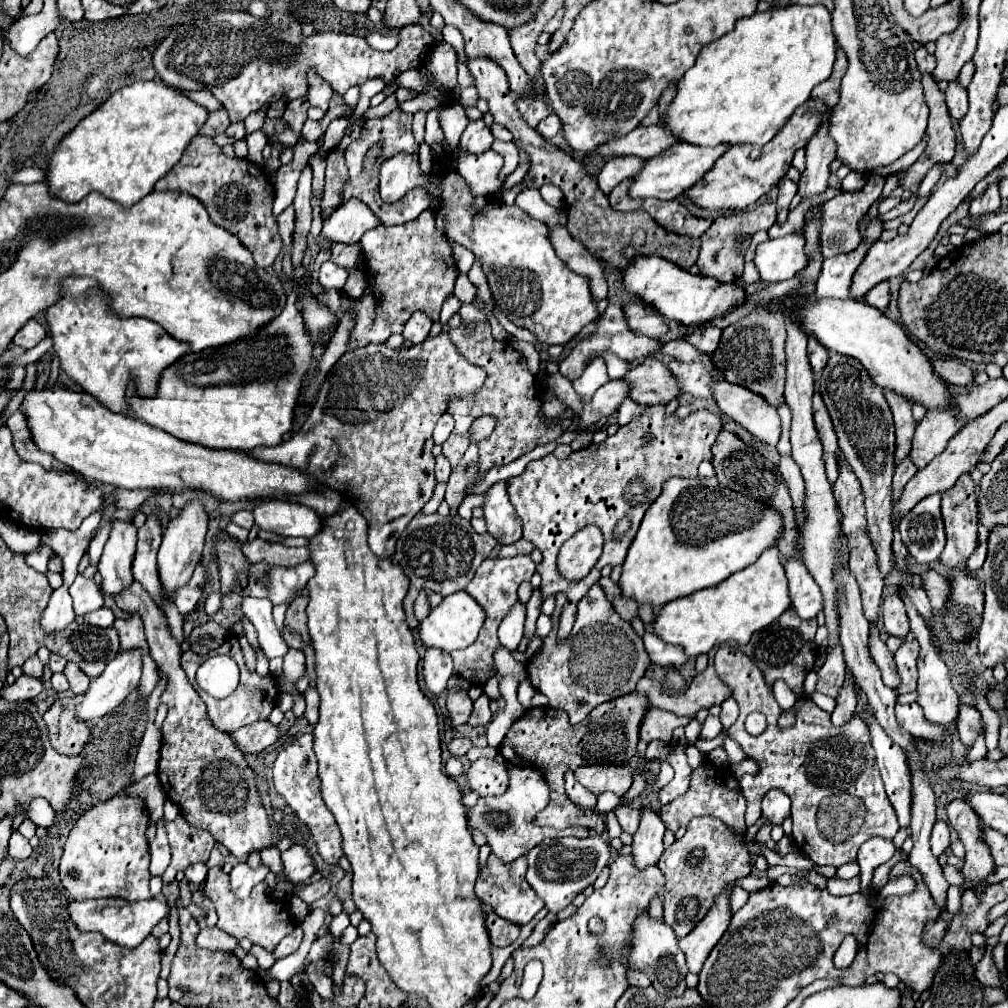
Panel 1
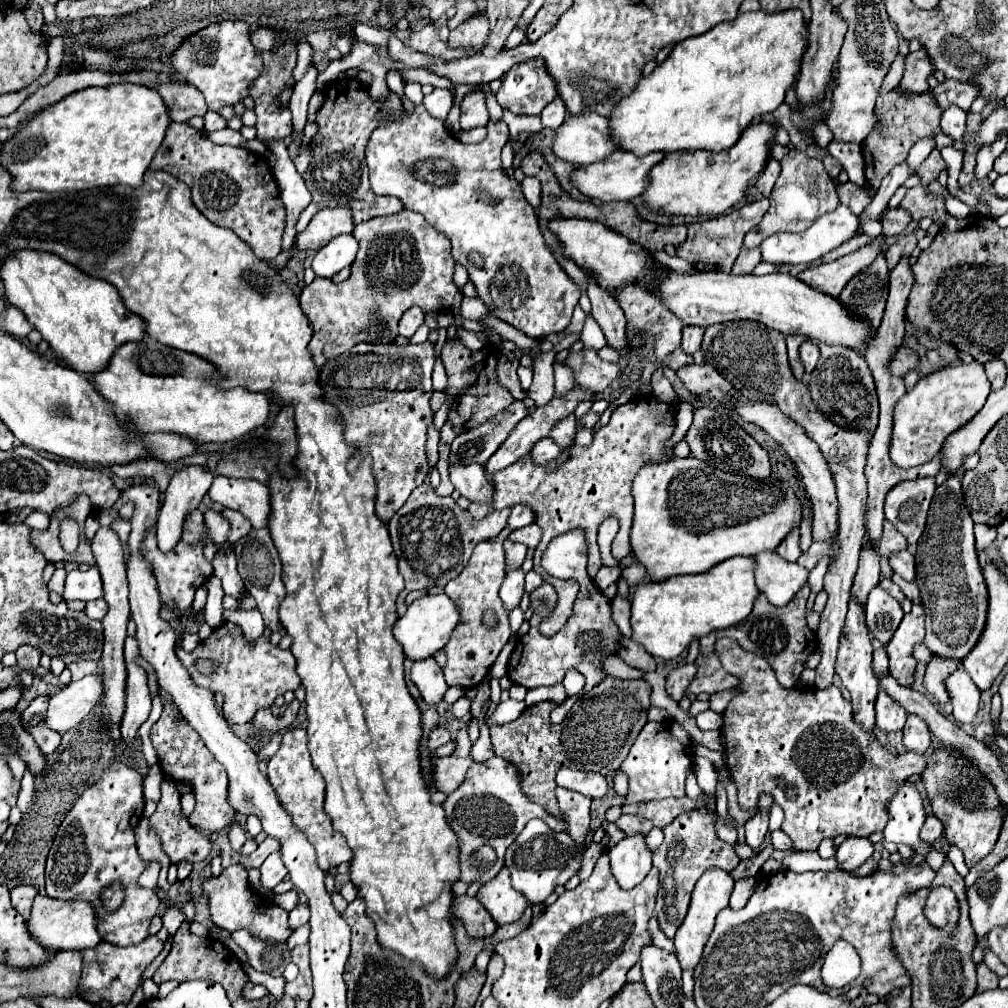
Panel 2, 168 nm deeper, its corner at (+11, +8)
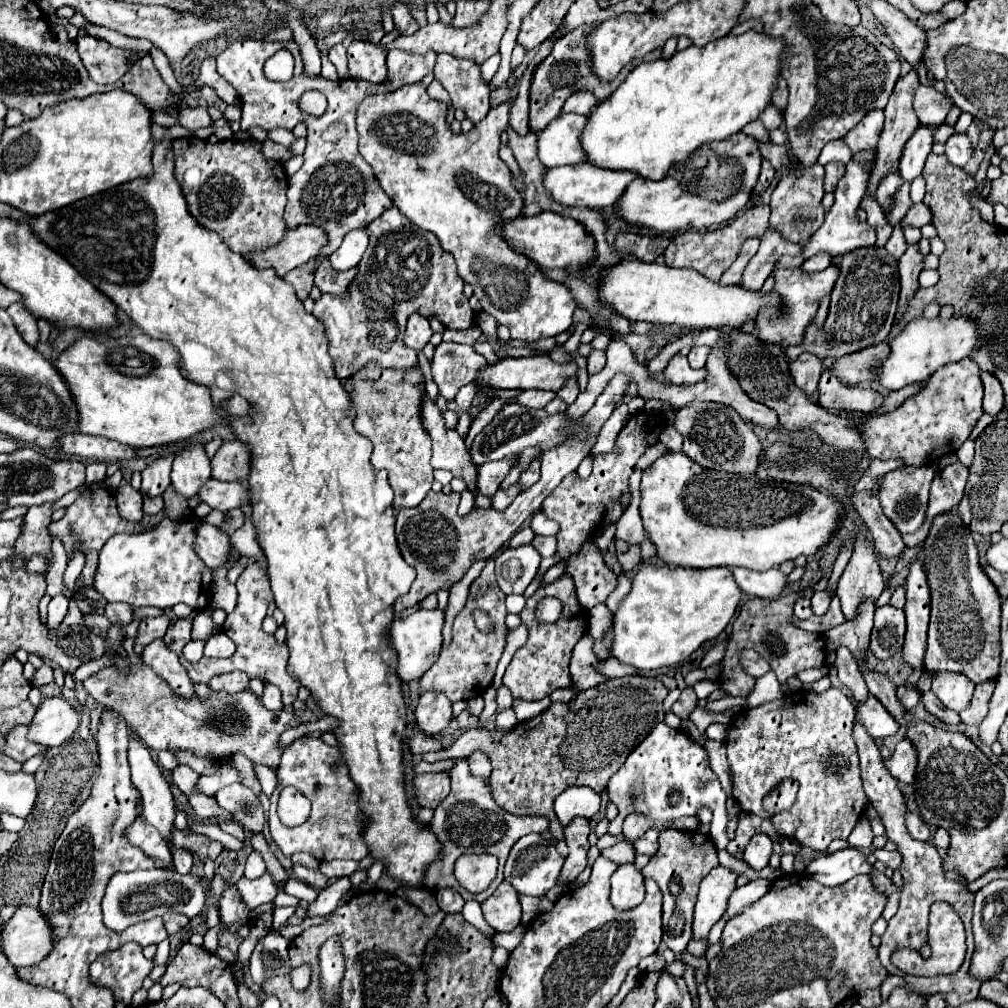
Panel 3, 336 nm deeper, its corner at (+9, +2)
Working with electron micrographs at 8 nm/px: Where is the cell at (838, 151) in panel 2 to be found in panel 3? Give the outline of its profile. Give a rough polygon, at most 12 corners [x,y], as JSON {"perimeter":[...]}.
{"perimeter":[[842,140],[830,142],[820,154],[820,164],[848,164],[852,150]]}

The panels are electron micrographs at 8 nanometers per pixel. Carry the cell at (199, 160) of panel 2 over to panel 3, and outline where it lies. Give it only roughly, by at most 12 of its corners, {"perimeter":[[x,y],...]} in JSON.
{"perimeter":[[174,140],[188,212],[248,256],[286,232],[256,140]]}

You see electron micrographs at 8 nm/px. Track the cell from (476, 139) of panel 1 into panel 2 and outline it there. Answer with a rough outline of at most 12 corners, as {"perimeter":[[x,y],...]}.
{"perimeter":[[480,90],[468,92],[460,104],[462,130],[488,124]]}

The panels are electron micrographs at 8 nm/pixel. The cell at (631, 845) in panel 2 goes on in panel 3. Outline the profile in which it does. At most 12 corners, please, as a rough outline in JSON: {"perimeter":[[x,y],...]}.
{"perimeter":[[634,864],[612,874],[610,902],[632,910],[644,898],[644,876]]}

